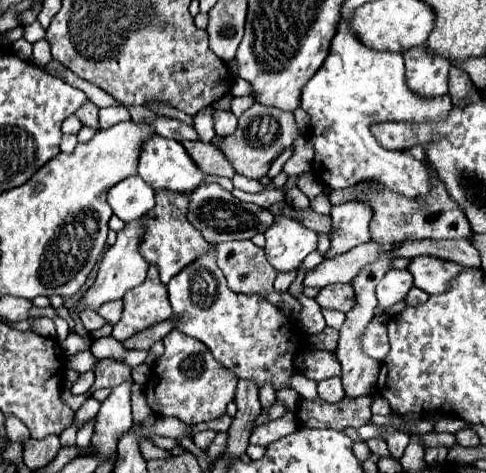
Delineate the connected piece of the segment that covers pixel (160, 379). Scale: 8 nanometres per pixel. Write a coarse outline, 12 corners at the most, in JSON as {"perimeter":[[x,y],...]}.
{"perimeter":[[171,330],[147,404],[189,426],[221,418],[237,380]]}

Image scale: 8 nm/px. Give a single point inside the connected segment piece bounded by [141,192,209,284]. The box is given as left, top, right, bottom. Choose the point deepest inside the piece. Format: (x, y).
(170, 243)

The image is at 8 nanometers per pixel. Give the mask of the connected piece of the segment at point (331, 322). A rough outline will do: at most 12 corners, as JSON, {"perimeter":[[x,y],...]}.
{"perimeter":[[321,308],[321,314],[331,328],[341,328],[345,314],[329,308]]}

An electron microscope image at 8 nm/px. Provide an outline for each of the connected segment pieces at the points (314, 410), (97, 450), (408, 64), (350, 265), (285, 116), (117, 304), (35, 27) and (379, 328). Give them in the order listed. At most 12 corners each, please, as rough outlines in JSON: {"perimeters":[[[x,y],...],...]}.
{"perimeters":[[[371,396],[299,402],[307,428],[359,428],[371,418]],[[133,380],[115,386],[95,416],[93,454],[113,456],[133,426]],[[425,46],[403,52],[405,78],[421,98],[449,96],[449,62]],[[375,240],[323,260],[303,284],[351,282],[381,256]],[[255,102],[221,150],[261,178],[297,136],[291,112]],[[113,300],[99,308],[99,314],[115,324],[123,312],[123,302]],[[39,22],[25,26],[25,40],[37,42],[45,36]],[[377,316],[361,336],[363,352],[383,360],[389,352],[387,324]]]}

